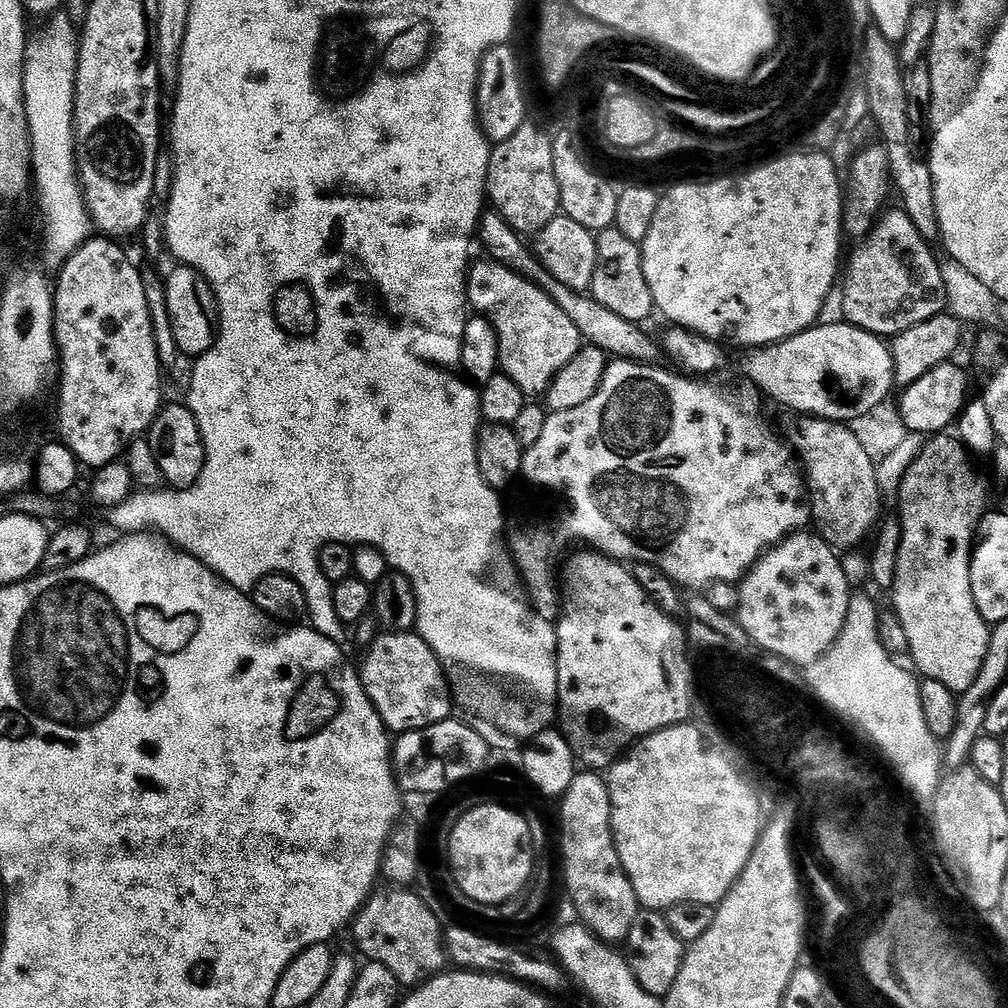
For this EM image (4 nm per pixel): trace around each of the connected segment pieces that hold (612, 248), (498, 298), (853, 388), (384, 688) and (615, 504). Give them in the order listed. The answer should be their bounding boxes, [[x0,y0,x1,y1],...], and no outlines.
[[590,226,654,325],[466,262,582,397],[740,323,897,422],[358,631,453,733],[506,359,813,622]]

